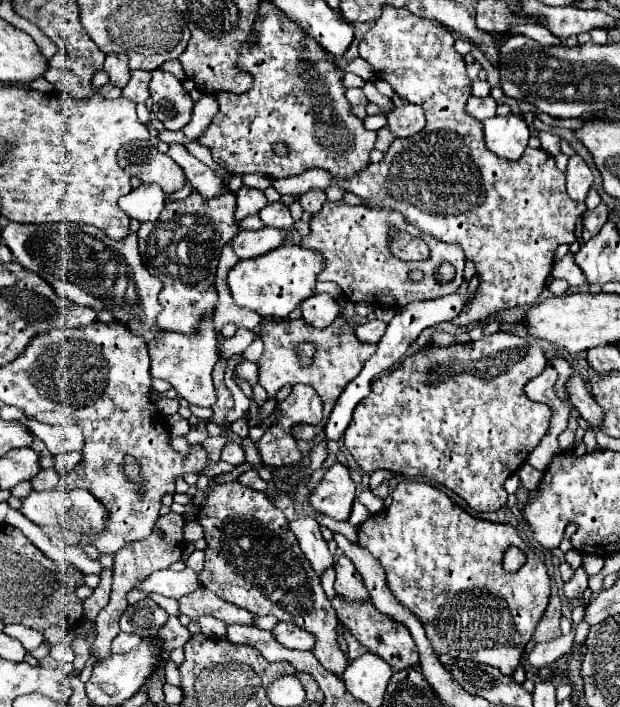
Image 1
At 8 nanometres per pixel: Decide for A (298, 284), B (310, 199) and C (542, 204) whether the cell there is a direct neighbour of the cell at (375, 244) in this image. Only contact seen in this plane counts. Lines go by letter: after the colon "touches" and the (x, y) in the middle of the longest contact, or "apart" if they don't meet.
A: touches (320, 253)
B: touches (320, 208)
C: touches (417, 227)

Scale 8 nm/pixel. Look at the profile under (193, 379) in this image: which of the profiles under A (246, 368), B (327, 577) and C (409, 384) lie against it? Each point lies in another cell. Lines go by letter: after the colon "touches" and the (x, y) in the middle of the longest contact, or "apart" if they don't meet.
A: apart
B: apart
C: apart

